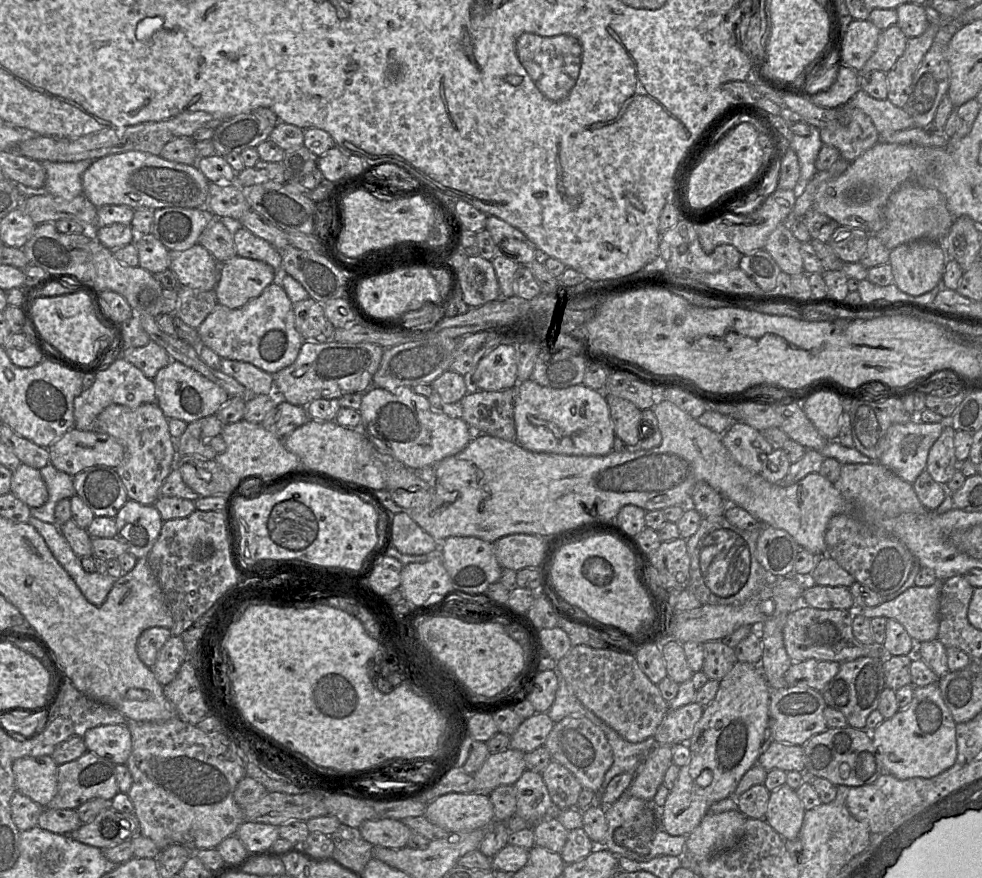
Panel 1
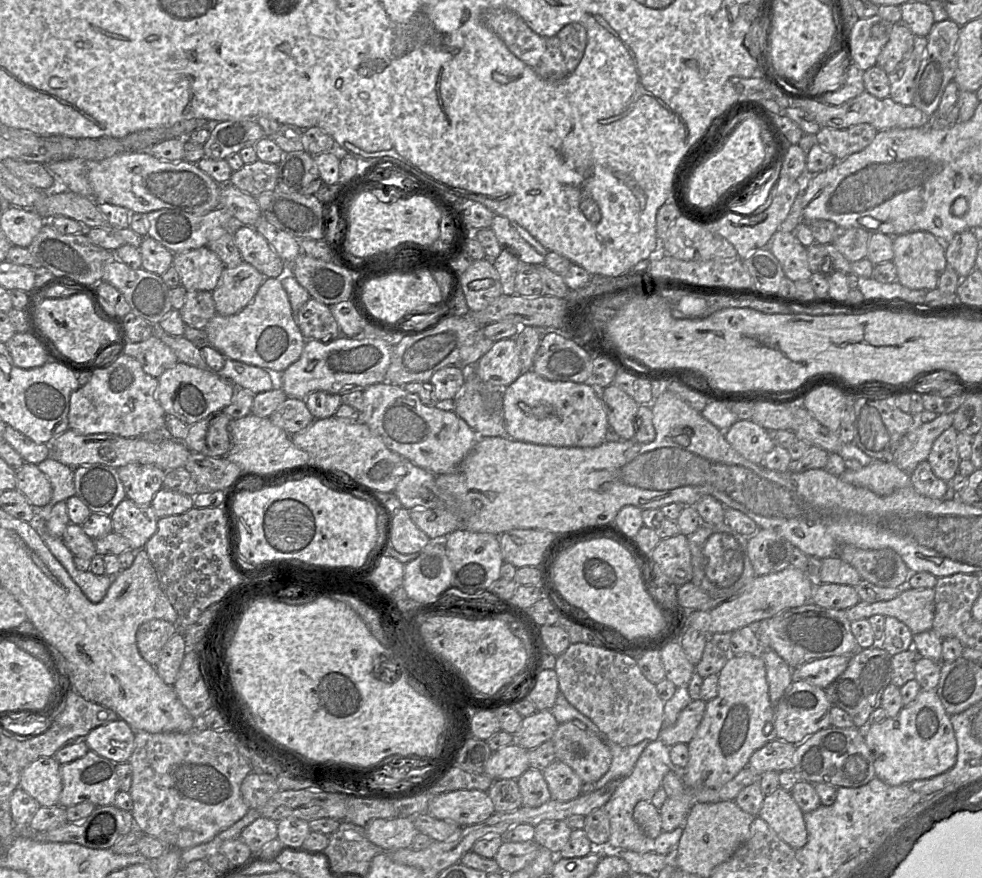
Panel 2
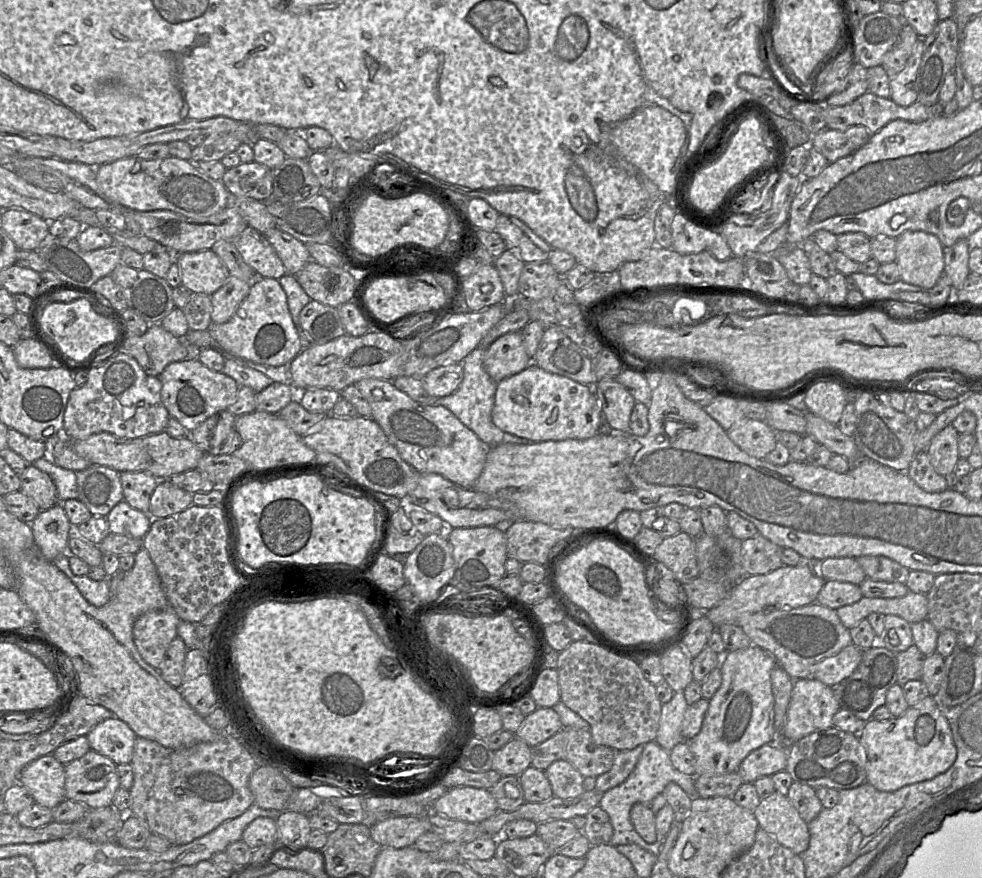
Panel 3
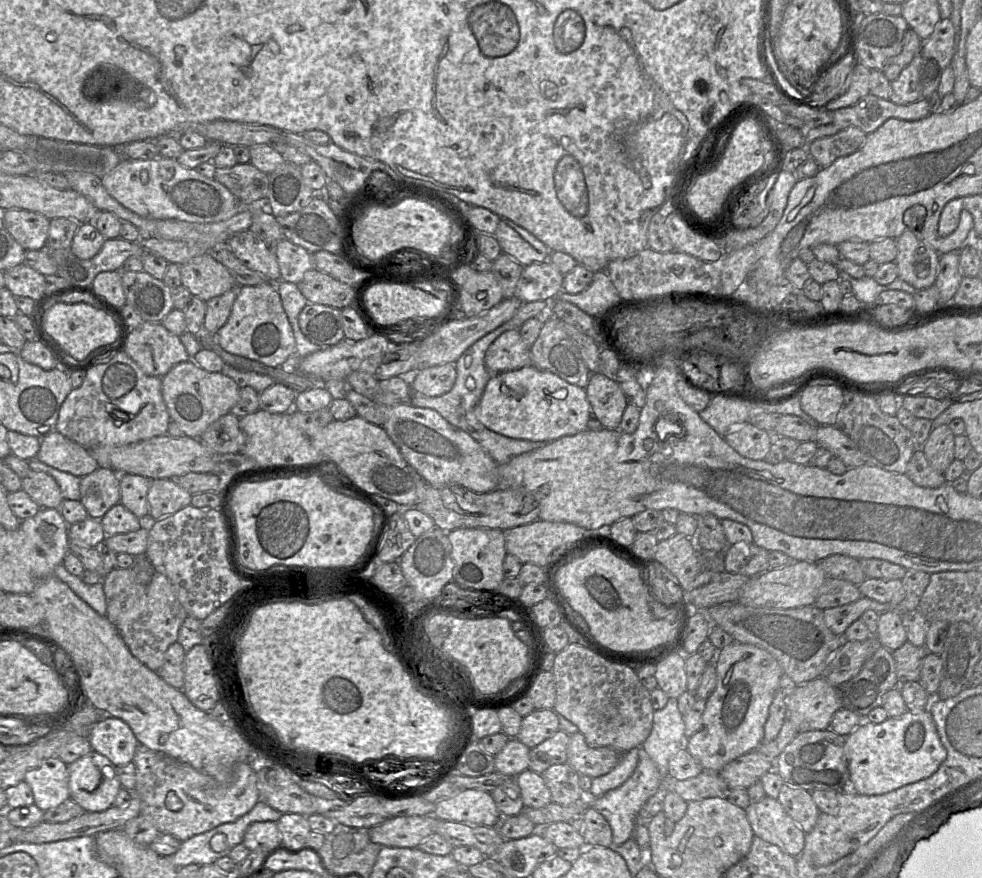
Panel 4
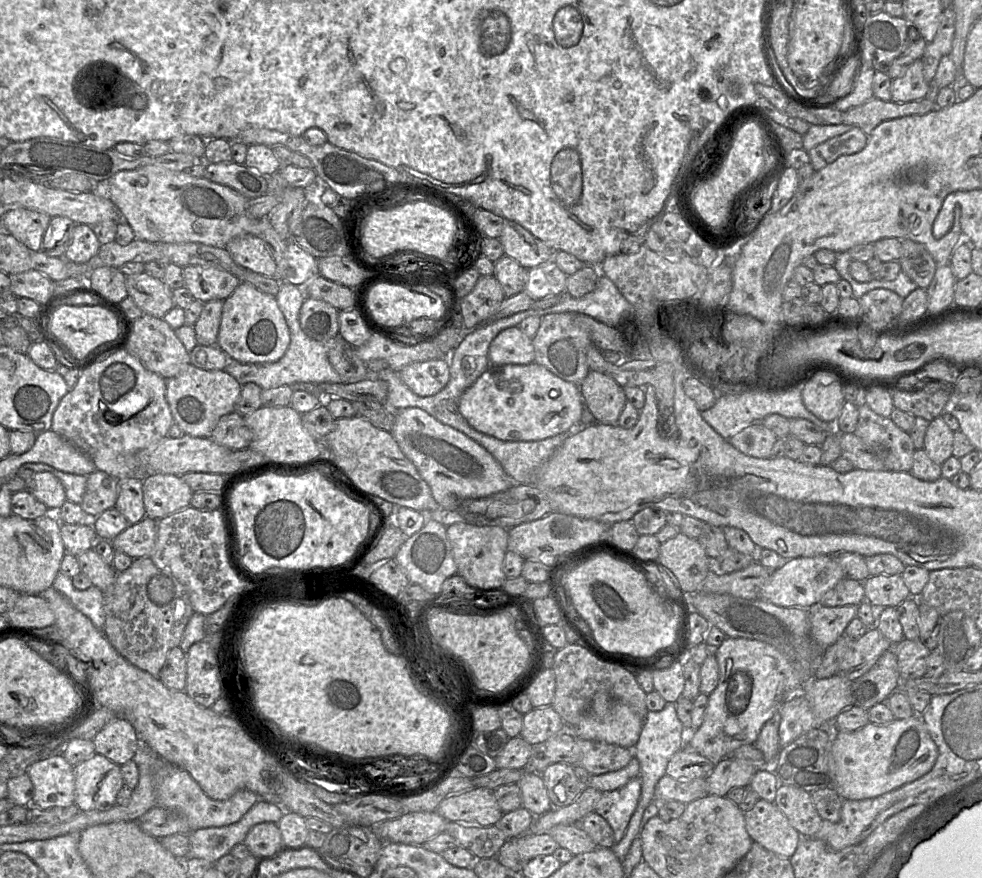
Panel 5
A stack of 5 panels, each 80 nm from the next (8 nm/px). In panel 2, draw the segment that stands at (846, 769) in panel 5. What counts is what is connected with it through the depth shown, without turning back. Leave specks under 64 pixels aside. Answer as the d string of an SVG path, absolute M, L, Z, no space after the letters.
M921 690L895 717L867 726L864 738L874 755L876 778L891 786L932 778L952 768L957 759L957 741L950 715L936 690Z

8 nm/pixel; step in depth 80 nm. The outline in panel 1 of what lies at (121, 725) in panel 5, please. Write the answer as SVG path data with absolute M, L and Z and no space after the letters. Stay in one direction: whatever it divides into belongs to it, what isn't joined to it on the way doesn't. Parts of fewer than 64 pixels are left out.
M129 722L94 727L86 731L83 739L87 751L108 759L114 765L126 764L132 751L132 738Z

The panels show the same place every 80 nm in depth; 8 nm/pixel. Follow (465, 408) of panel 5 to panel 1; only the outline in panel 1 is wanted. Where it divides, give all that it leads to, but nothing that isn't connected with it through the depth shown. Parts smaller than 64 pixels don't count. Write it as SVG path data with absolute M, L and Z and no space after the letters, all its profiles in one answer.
M532 379L519 382L517 401L514 408L516 441L532 452L565 455L604 456L613 451L615 438L610 409L603 391L594 390L584 384L556 389L541 386Z

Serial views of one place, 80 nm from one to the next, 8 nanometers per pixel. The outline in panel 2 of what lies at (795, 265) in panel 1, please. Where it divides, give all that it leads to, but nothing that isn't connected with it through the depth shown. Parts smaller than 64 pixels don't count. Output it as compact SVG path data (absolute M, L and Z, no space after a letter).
M776 231L768 248L781 264L786 277L794 282L810 279L812 272L808 266L806 247L793 232Z

